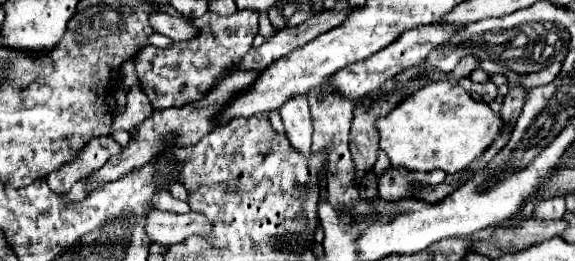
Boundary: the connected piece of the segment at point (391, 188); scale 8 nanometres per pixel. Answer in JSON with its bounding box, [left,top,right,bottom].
[378,168,446,200]

